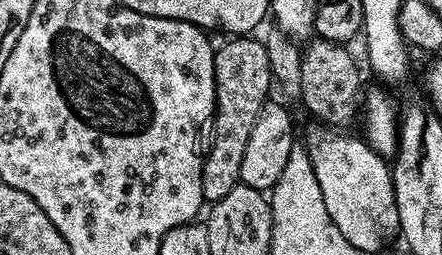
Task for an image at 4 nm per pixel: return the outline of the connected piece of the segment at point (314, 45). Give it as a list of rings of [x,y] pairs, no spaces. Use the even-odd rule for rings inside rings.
[[[312,38],[307,41],[304,53],[300,56],[300,100],[304,108],[313,117],[313,121],[337,130],[347,129],[347,124],[357,123],[358,113],[362,108],[362,88],[360,92],[360,72],[356,69],[356,60],[347,51],[345,45],[335,44],[329,40]]]

